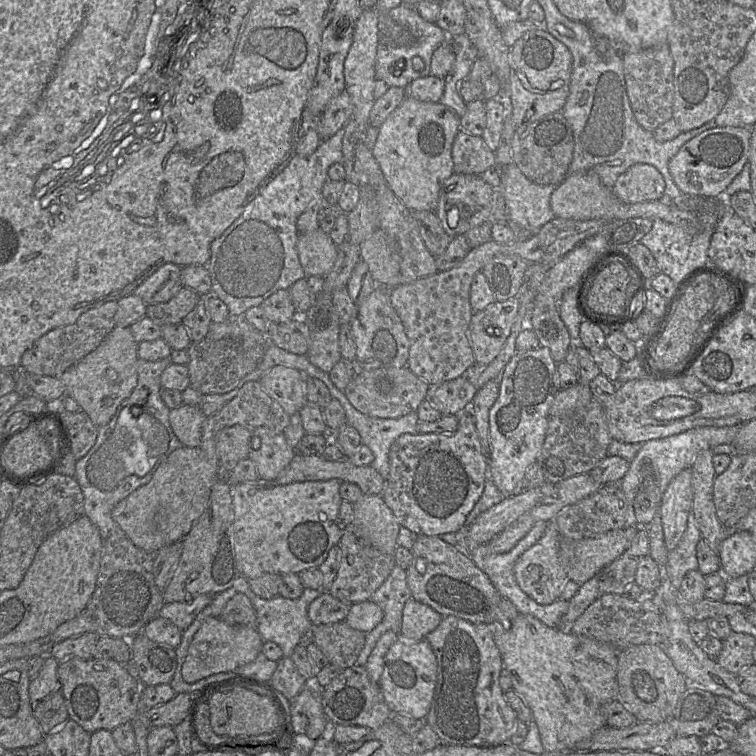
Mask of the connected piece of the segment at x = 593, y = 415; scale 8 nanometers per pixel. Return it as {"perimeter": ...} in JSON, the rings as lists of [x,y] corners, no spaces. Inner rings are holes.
{"perimeter":[[[596,398],[574,412],[548,417],[548,427],[542,449],[536,459],[546,481],[558,482],[574,475],[589,473],[607,457],[607,448],[612,441],[608,419],[603,404]]]}

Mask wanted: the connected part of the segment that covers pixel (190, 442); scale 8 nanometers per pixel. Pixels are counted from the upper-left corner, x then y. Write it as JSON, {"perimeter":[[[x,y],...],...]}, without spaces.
{"perimeter":[[[182,404],[169,412],[170,426],[186,447],[199,447],[205,420],[206,416],[198,406]]]}

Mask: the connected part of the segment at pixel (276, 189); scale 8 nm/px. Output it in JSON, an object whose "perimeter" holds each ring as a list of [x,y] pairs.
{"perimeter":[[[341,128],[333,136],[322,140],[310,156],[295,155],[241,215],[212,241],[210,258],[203,266],[211,278],[211,293],[227,305],[229,316],[243,316],[249,308],[260,306],[276,291],[290,289],[296,281],[307,278],[297,251],[297,220],[322,197],[329,167],[342,162],[343,135]]]}

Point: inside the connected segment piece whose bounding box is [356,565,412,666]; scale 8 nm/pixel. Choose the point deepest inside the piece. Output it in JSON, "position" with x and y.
{"position":[392,595]}

